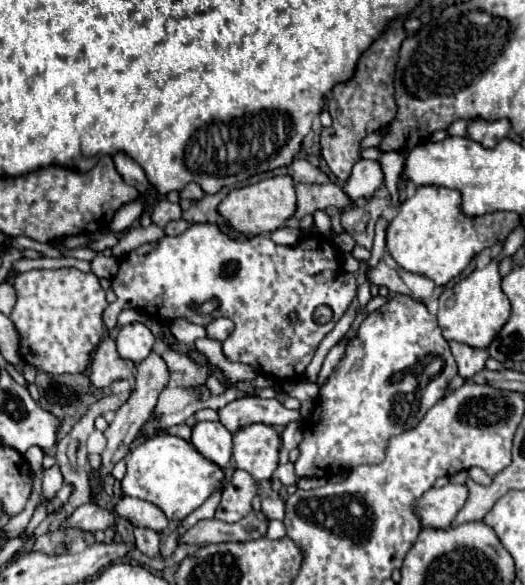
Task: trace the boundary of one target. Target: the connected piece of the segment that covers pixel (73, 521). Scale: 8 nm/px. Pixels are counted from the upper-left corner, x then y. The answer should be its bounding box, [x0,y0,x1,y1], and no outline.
[62,504,116,532]

